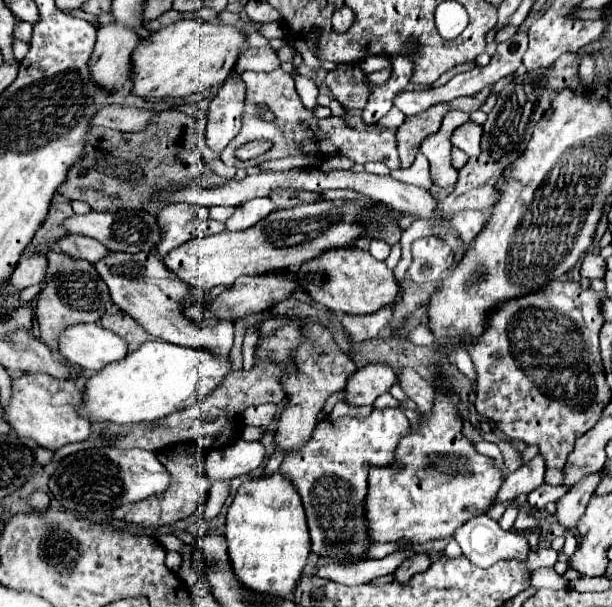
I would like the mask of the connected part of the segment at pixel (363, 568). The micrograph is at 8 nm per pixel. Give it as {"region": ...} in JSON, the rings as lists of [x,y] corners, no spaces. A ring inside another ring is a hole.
{"region":[[[394,552],[394,554],[388,554],[386,558],[366,560],[366,562],[354,564],[350,568],[324,566],[318,570],[318,576],[346,584],[346,586],[360,586],[360,584],[372,582],[378,576],[386,576],[386,574],[394,572],[396,566],[400,566],[400,562],[404,562],[404,558],[410,558],[412,554],[414,552]]]}

